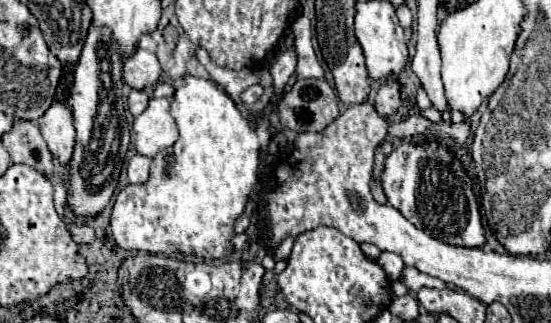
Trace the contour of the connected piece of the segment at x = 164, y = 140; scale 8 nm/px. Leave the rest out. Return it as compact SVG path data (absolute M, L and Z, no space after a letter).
M153 97L147 109L133 123L133 145L137 153L145 157L155 157L165 147L171 147L177 141L177 123L169 113L167 97Z

